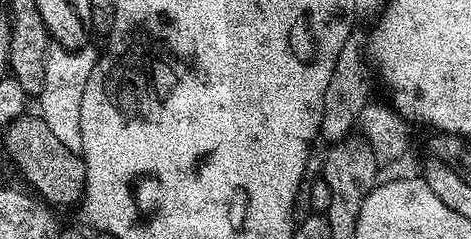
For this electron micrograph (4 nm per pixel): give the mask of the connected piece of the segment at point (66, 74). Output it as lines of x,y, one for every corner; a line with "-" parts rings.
51,47
46,53
44,63
44,87
38,92
37,112
44,123
52,130
52,135
68,147
68,151
81,154
82,132
80,131
80,99
84,99
84,85
88,83
88,75
96,60
95,54
89,53
89,48
64,49

